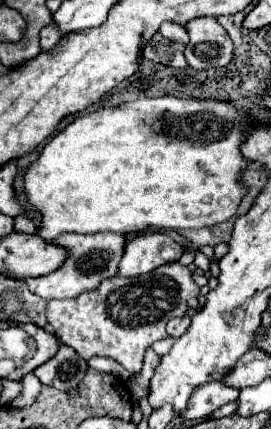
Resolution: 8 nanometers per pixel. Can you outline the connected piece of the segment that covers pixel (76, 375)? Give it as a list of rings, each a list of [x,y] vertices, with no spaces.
[[[61,346],[57,356],[39,366],[33,374],[45,384],[57,390],[69,390],[77,386],[87,372],[87,362],[77,356],[77,352],[69,346]]]

